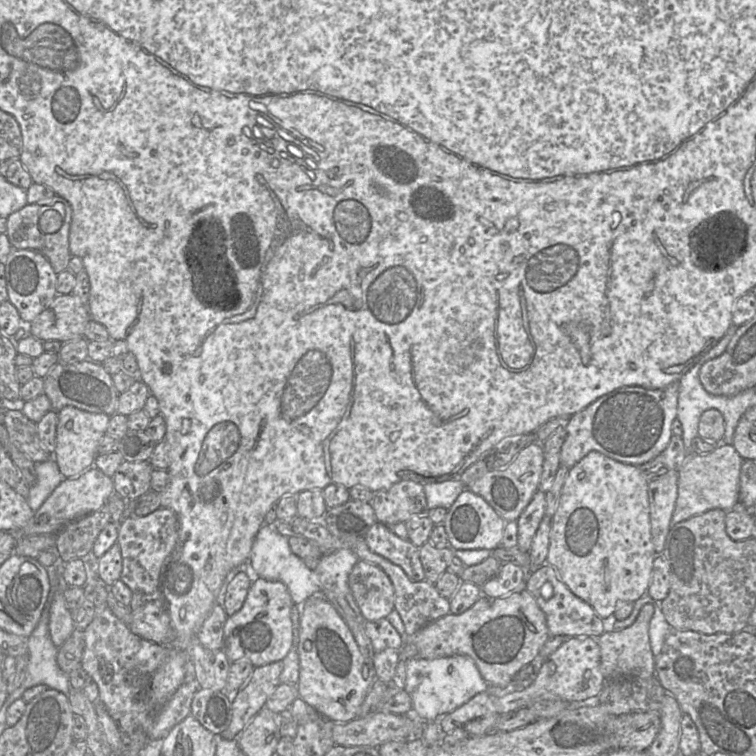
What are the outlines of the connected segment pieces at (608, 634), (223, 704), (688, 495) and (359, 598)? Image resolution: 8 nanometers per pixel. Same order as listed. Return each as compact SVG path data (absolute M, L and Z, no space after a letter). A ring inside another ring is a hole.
M646 604L630 627L619 631L605 631L597 638L600 648L600 669L605 680L626 677L649 678L655 675L655 658L648 635L649 622L653 614L653 606Z
M199 689L191 703L191 715L215 735L222 735L232 719L231 701L226 691Z
M720 443L711 452L702 455L690 454L678 470L678 493L671 519L671 527L693 516L712 509L726 512L738 505L740 470L743 458L733 445Z
M359 560L349 575L349 586L366 621L386 618L394 609L395 589L380 567Z

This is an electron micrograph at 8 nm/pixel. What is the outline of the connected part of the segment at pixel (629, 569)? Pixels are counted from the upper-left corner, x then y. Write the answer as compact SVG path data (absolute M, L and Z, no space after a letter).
M591 451L569 469L552 517L546 563L556 570L574 595L589 604L601 619L612 623L617 609L647 594L653 563L658 556L651 536L648 483L638 467Z

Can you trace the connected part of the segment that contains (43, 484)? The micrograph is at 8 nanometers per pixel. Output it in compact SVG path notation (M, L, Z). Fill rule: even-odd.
M53 456L46 461L35 462L34 467L37 479L35 484L29 488L27 501L29 506L35 512L54 489L67 478L59 470Z

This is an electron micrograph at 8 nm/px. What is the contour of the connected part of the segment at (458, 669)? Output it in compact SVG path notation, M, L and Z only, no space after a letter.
M455 655L435 659L410 658L405 661L406 682L404 690L412 701L412 713L422 721L436 721L454 711L490 685L482 678L472 658Z

